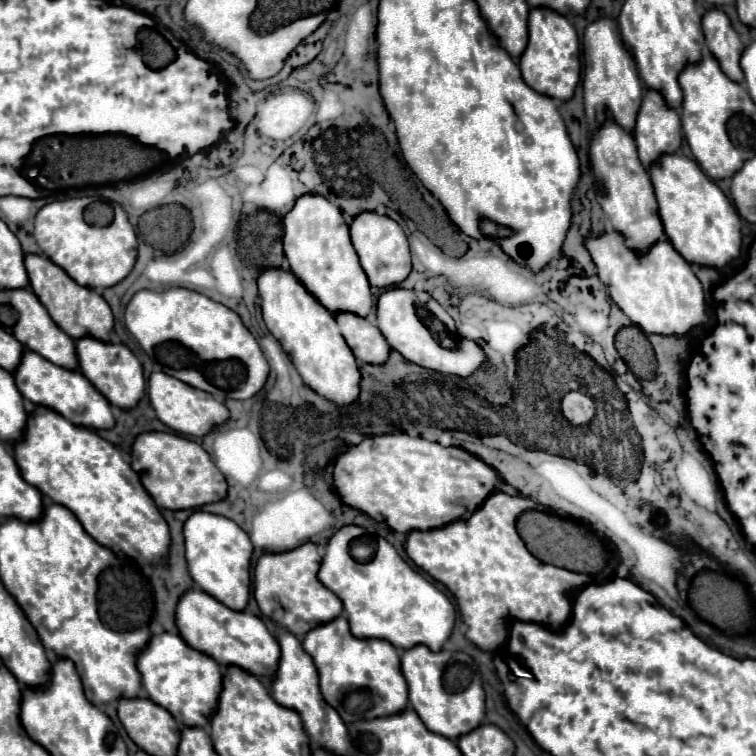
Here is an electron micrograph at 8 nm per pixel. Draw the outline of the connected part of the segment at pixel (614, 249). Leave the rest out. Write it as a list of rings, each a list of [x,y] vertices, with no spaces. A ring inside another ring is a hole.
[[[608,230],[596,240],[586,240],[586,244],[610,298],[646,334],[684,336],[710,320],[700,280],[668,240],[658,240],[648,252],[636,254],[626,248],[624,238],[618,232]]]

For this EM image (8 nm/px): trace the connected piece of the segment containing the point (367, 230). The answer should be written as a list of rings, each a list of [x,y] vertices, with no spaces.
[[[362,212],[350,224],[350,236],[352,236],[352,244],[356,248],[356,254],[360,258],[360,266],[366,272],[372,286],[388,288],[388,286],[400,284],[402,280],[408,278],[408,274],[412,270],[408,240],[406,240],[402,228],[392,218],[380,216],[376,212]]]

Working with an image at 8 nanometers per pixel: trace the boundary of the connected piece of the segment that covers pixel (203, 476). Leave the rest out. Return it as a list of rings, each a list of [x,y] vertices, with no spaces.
[[[144,432],[132,446],[132,468],[158,508],[186,510],[224,500],[228,496],[226,478],[216,468],[208,452],[194,440],[170,432]]]

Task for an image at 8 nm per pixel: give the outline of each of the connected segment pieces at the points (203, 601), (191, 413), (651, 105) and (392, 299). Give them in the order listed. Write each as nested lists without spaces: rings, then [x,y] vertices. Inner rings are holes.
[[[188,590],[176,608],[180,636],[198,652],[212,656],[222,666],[238,666],[260,678],[274,678],[280,662],[280,646],[266,624],[248,612],[234,612],[202,590]]]
[[[152,372],[148,382],[148,396],[150,396],[152,408],[156,410],[158,420],[180,434],[206,436],[214,426],[224,424],[230,418],[230,410],[226,408],[224,402],[218,402],[212,394],[192,388],[190,384],[184,384],[182,380],[176,380],[164,372]]]
[[[648,90],[642,100],[634,140],[644,168],[650,168],[662,154],[674,154],[680,150],[680,116],[676,110],[668,108],[664,98],[654,90]]]
[[[390,288],[386,290],[380,300],[378,300],[378,328],[384,334],[386,342],[392,346],[392,350],[400,352],[406,360],[440,372],[440,374],[450,374],[458,378],[468,378],[472,376],[480,366],[486,364],[486,356],[482,348],[474,340],[458,338],[456,336],[456,326],[450,314],[426,292],[416,294],[416,290],[404,290],[404,288]],[[452,336],[456,346],[454,348],[444,348],[440,344],[440,338]]]

